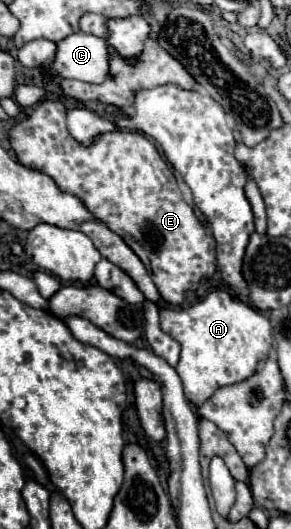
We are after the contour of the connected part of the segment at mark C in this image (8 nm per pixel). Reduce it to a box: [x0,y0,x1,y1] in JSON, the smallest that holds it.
[51,34,109,84]

